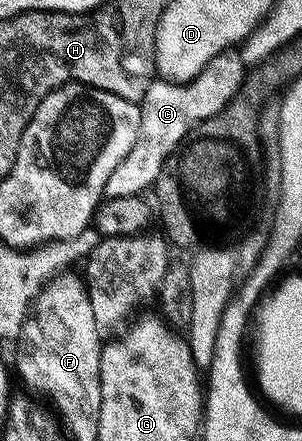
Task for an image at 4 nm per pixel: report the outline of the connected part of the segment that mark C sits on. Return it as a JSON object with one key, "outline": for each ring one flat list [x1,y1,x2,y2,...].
{"outline":[[232,50,213,58,207,69,196,80,190,80,187,84,172,84,170,80,162,78,150,84,141,105,141,134,137,138,137,146,133,146,133,150,129,150,129,158,125,158,125,162,121,162,117,170,113,170,106,199,116,200,150,193,156,182,164,179,172,154,187,139,189,133,214,116,220,116,233,102,233,98,237,98,244,83,243,57,238,51]]}

